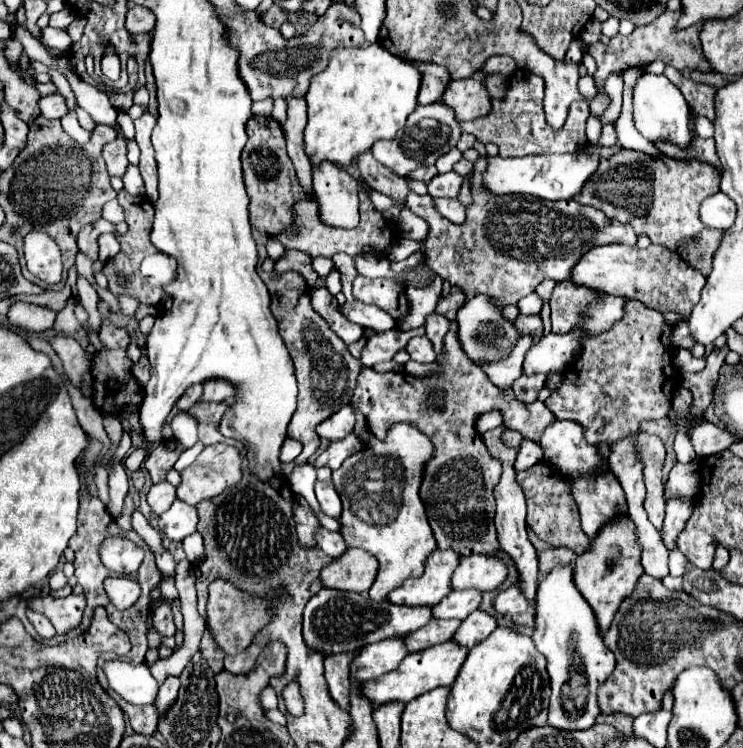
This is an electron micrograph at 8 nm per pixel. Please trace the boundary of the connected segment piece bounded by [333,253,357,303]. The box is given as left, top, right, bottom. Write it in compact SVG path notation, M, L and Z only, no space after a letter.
M339 253L339 255L333 255L333 261L335 261L335 267L339 269L341 273L341 285L343 285L343 293L347 297L347 303L355 303L355 297L351 293L351 283L357 275L357 269L355 269L355 261L347 255L347 253Z

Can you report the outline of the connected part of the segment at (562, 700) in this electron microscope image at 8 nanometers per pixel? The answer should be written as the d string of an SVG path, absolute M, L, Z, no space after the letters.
M571 565L555 567L539 583L539 587L537 587L537 623L535 623L533 641L535 641L535 647L547 659L547 671L549 671L549 679L551 679L547 725L551 725L555 729L565 729L565 731L591 729L595 725L595 719L601 715L599 705L597 705L597 687L601 681L605 681L611 675L611 671L615 667L615 657L603 645L603 637L597 629L597 621L595 621L591 607L587 605L587 601L581 597L581 593L573 585L573 567Z

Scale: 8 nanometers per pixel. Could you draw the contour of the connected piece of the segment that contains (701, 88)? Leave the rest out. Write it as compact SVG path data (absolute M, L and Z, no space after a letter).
M665 67L663 75L667 75L667 79L671 79L671 83L675 83L683 97L687 99L687 103L691 105L691 109L699 115L705 115L707 119L715 119L715 95L717 95L717 87L705 85L705 83L695 83L693 79L687 79L683 73L675 71L673 67Z

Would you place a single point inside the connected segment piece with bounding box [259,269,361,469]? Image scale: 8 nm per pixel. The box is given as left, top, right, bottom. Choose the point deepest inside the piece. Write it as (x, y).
(325, 370)

